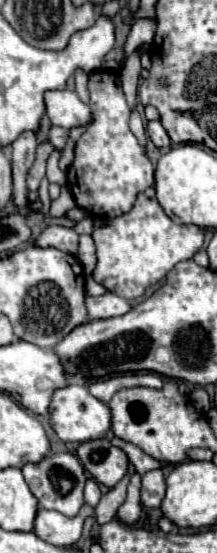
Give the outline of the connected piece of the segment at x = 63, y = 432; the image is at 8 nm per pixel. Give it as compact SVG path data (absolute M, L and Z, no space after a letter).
M72 383L64 389L58 389L54 393L50 411L48 411L48 419L50 419L56 435L62 441L76 441L76 443L94 441L98 437L104 437L112 429L112 413L110 413L108 403L90 395L90 391L84 385L76 385L76 383Z

